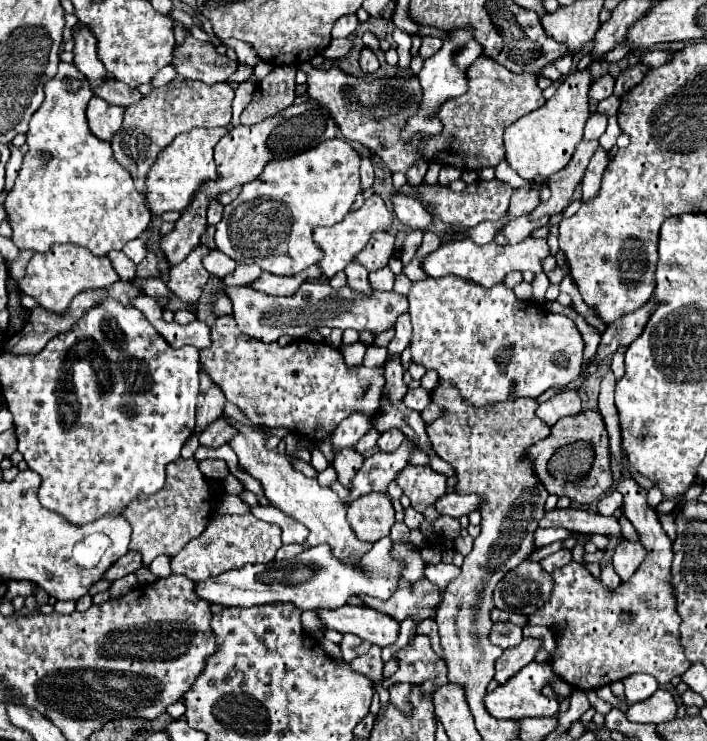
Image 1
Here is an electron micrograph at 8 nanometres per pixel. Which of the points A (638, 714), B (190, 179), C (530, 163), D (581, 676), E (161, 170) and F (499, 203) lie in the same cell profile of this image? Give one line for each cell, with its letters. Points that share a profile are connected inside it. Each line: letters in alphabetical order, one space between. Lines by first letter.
A
B E
C
D
F

